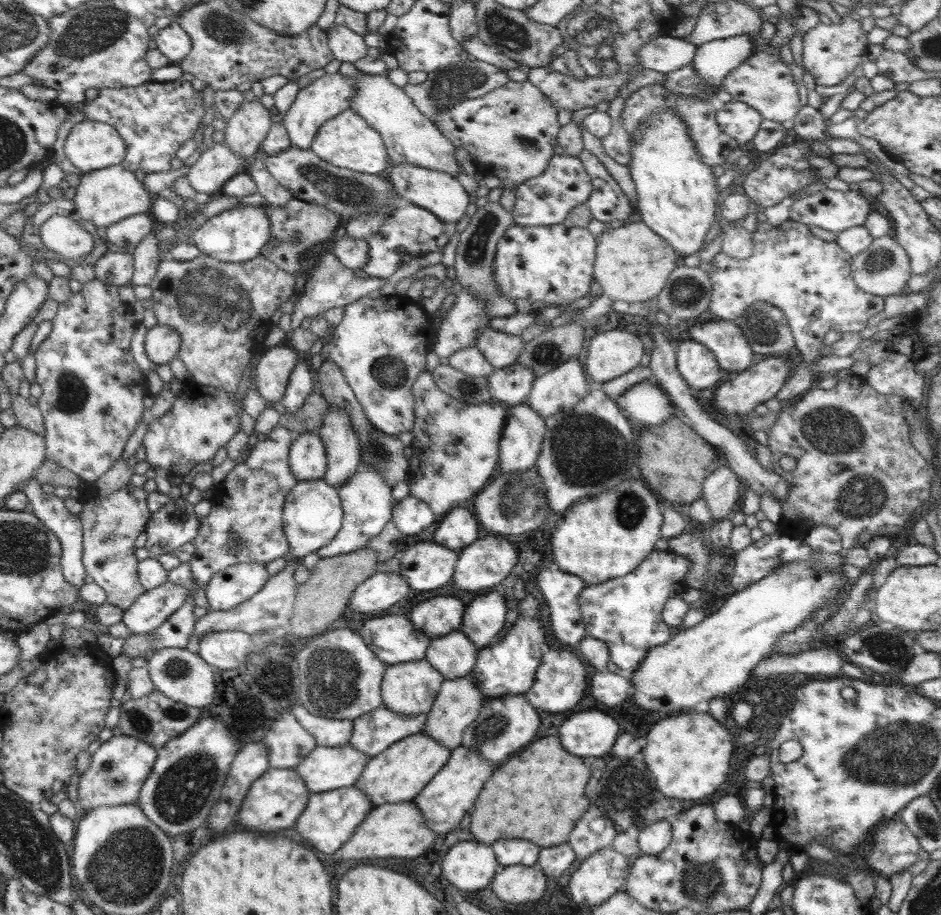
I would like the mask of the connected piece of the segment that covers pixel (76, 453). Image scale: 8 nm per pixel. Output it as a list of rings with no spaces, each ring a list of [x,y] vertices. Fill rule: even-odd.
[[[92,279],[84,283],[79,292],[64,302],[58,303],[56,316],[52,320],[52,331],[35,350],[36,384],[40,384],[42,395],[37,407],[44,421],[44,442],[47,459],[65,470],[76,474],[82,482],[94,484],[121,459],[124,446],[144,412],[145,373],[134,362],[131,342],[136,329],[139,312],[136,307],[120,301],[116,285]]]

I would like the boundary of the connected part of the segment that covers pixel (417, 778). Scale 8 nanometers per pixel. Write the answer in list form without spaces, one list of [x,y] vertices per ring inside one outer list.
[[[420,732],[394,742],[384,752],[370,758],[353,786],[375,806],[413,800],[450,757],[450,750],[446,750],[429,737],[428,734]]]

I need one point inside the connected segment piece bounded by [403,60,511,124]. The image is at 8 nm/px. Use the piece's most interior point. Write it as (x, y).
(443, 88)

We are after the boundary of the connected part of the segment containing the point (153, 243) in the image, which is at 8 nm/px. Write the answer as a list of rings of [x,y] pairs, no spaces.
[[[153,229],[144,240],[140,240],[137,248],[132,250],[134,272],[130,285],[133,287],[148,286],[152,282],[160,263],[158,243]]]

